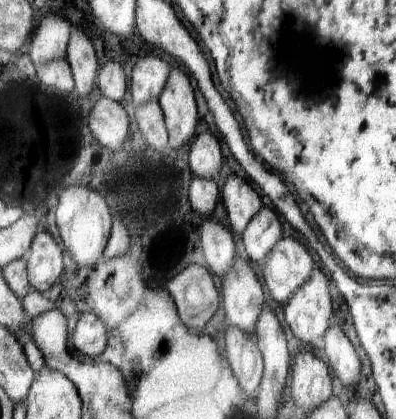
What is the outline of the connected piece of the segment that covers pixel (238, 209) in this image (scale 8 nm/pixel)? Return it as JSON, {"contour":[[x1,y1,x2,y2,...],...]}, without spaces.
{"contour":[[240,173,228,176,221,189,220,199,230,219,231,230,238,236,262,205,258,190]]}

